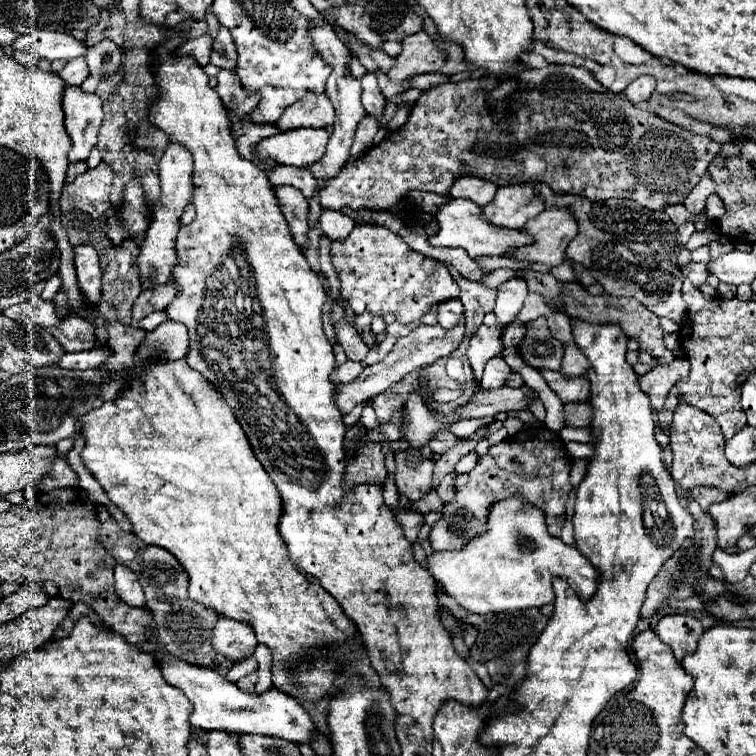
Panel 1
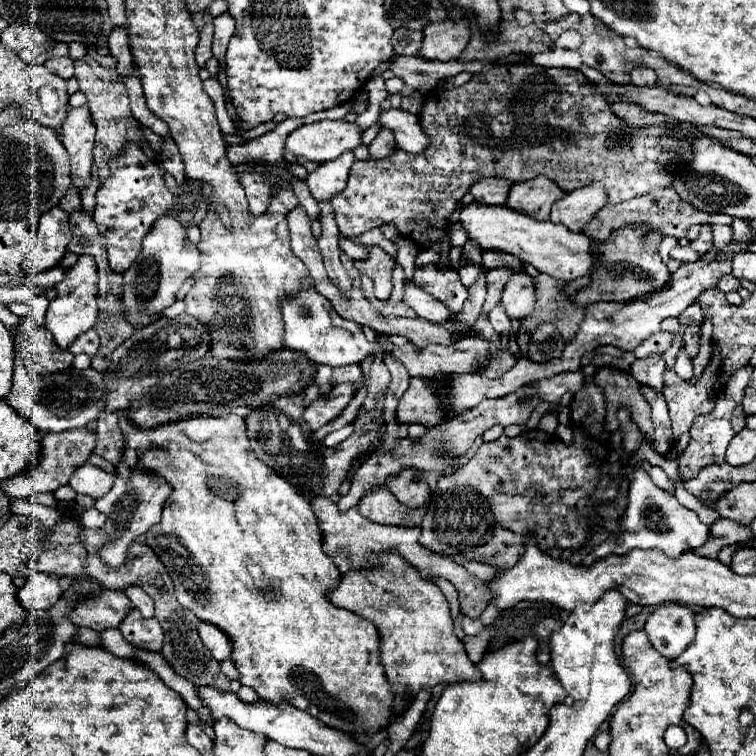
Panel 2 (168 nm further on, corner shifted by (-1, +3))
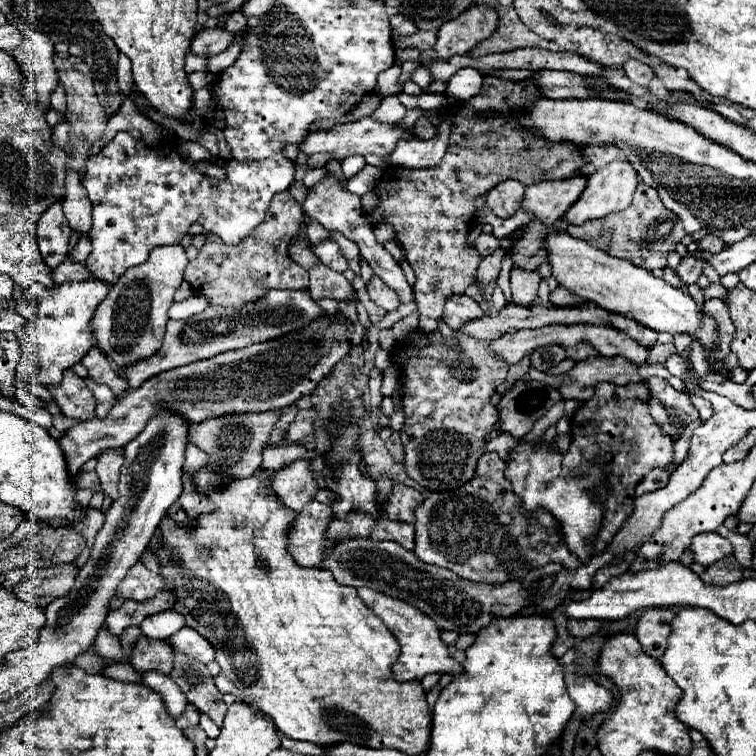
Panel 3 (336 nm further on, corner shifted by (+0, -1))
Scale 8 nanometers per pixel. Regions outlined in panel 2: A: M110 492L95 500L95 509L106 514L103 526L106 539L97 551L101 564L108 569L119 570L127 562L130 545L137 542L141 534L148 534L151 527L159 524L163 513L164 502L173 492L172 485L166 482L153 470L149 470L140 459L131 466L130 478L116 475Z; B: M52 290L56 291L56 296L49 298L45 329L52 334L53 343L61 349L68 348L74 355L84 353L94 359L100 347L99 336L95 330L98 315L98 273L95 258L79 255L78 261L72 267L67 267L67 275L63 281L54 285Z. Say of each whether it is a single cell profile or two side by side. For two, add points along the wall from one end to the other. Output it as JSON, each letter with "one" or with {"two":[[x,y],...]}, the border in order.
{"A":"one","B":{"two":[[94,327],[82,333],[69,348]]}}

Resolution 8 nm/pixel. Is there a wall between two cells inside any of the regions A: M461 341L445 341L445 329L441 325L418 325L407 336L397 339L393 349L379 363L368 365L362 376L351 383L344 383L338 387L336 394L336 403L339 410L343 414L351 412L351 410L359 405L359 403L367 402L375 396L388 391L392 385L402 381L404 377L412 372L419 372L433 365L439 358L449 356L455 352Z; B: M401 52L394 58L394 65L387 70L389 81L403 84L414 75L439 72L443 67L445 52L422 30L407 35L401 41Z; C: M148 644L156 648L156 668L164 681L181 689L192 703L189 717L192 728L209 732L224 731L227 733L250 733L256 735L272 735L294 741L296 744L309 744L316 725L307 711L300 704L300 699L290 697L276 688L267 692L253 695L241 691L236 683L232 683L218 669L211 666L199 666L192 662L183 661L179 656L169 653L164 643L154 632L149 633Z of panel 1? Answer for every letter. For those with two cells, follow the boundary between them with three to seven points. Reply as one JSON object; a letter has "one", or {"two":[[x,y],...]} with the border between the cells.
{"A":"one","B":"one","C":"one"}

